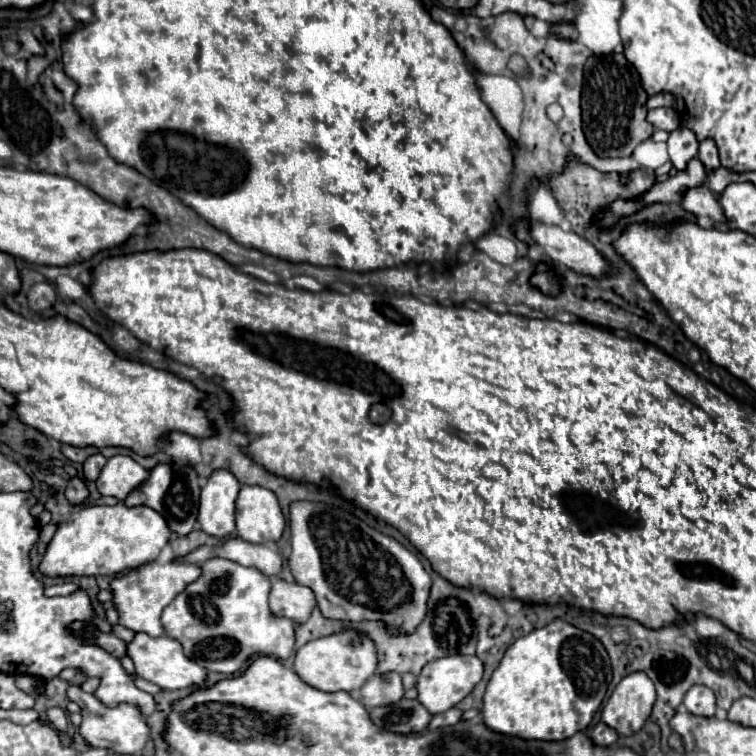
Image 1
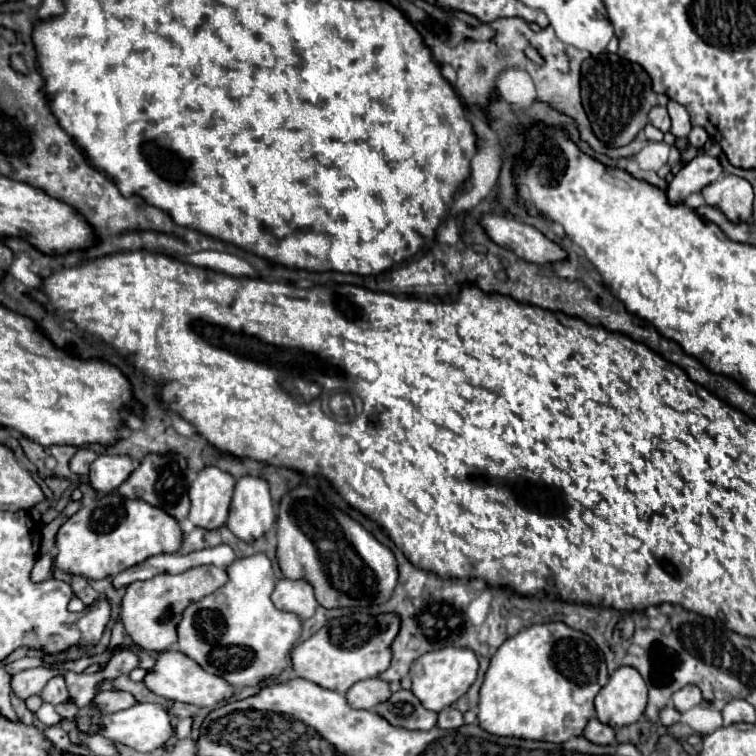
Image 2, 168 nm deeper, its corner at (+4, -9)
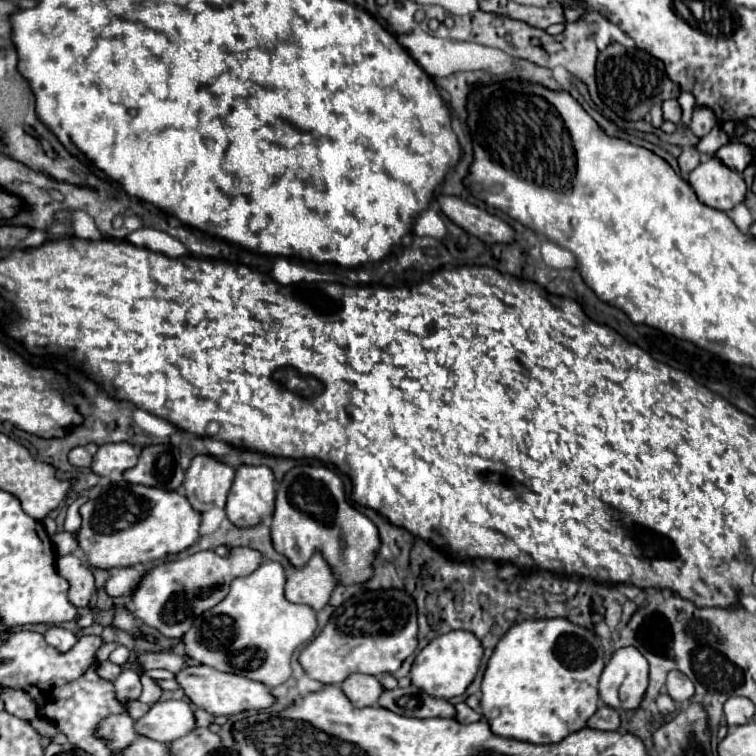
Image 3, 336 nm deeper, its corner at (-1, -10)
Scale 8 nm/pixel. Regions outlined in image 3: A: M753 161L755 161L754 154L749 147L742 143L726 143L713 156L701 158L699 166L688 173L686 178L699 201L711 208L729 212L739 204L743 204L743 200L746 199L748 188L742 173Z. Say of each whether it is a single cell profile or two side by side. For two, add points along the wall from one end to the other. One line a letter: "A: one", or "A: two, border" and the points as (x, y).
A: two, border (713, 156), (717, 157), (728, 167), (741, 173)

